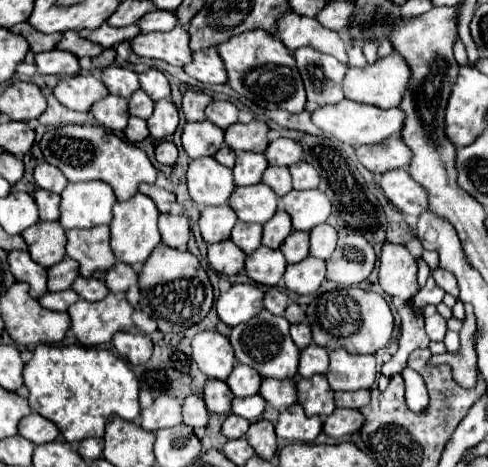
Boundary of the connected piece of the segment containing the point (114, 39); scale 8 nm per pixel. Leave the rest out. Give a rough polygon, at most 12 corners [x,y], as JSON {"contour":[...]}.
{"contour":[[107,23],[99,29],[83,29],[81,35],[113,47],[131,41],[139,33],[137,25],[115,29]]}

